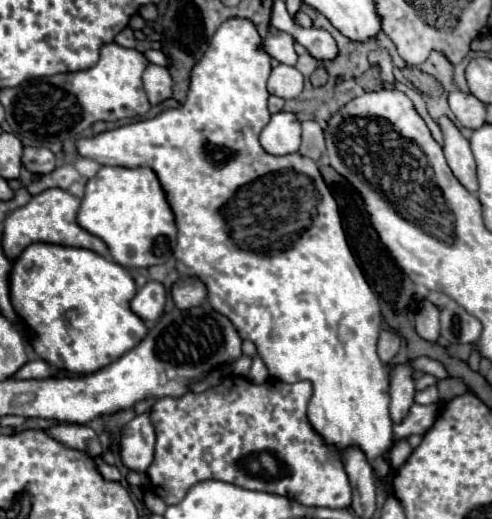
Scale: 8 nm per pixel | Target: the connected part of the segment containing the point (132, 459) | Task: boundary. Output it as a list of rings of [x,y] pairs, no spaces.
[[[141,414],[121,428],[119,456],[129,470],[147,474],[147,468],[153,462],[153,448],[155,430],[149,420],[149,414]]]

